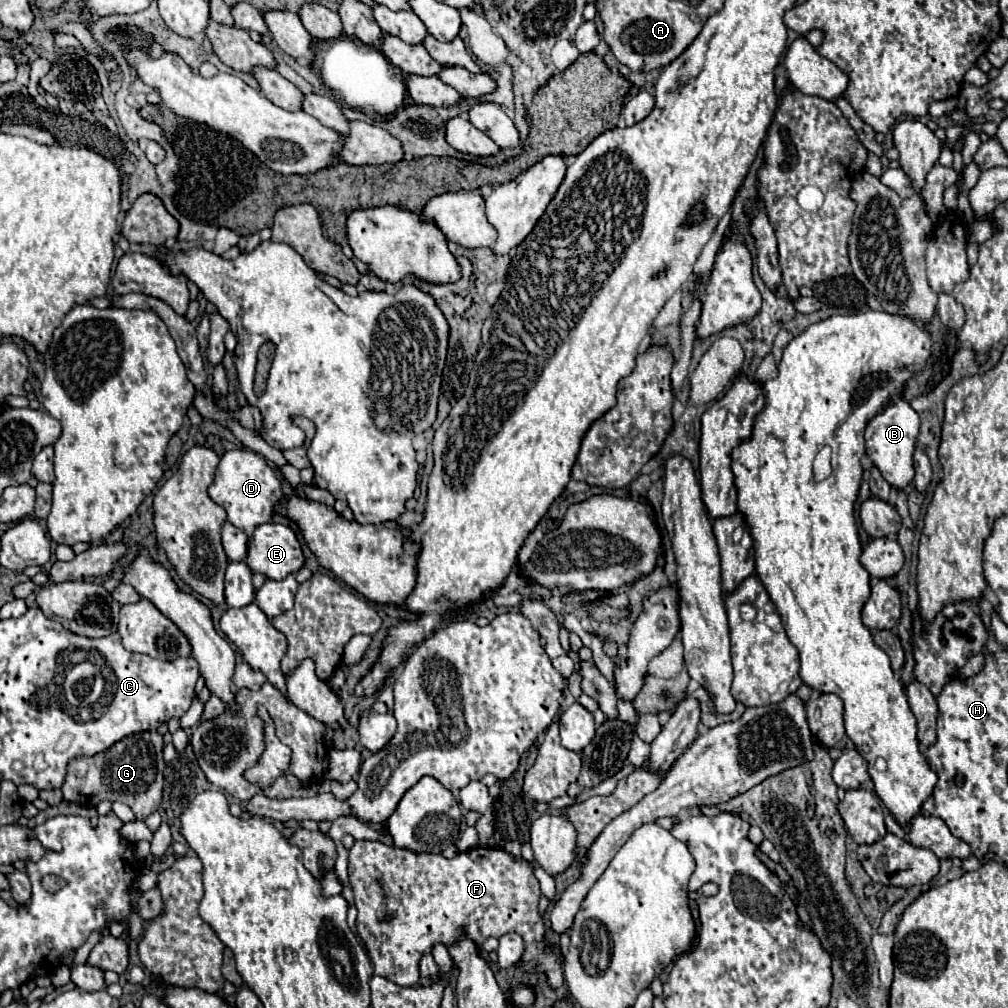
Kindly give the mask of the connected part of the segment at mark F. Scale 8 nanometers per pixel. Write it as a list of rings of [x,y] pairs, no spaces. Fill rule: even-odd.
[[[356,841],[350,849],[348,877],[358,907],[358,933],[366,941],[376,975],[400,987],[412,987],[420,977],[422,955],[430,953],[436,943],[452,947],[466,935],[480,949],[490,935],[518,933],[524,937],[522,971],[544,973],[552,989],[562,987],[560,955],[554,951],[546,955],[546,927],[538,913],[540,883],[530,861],[516,861],[502,847],[472,847],[446,859],[388,847],[380,841]],[[388,915],[392,919],[384,919]]]

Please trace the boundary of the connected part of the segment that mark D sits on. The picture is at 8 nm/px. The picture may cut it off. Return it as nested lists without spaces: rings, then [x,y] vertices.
[[[232,449],[226,451],[216,467],[214,481],[208,487],[210,499],[224,507],[228,513],[228,521],[242,529],[248,537],[252,537],[254,529],[262,523],[268,523],[274,513],[274,505],[282,499],[282,483],[276,477],[274,469],[266,463],[266,459],[250,449]]]

